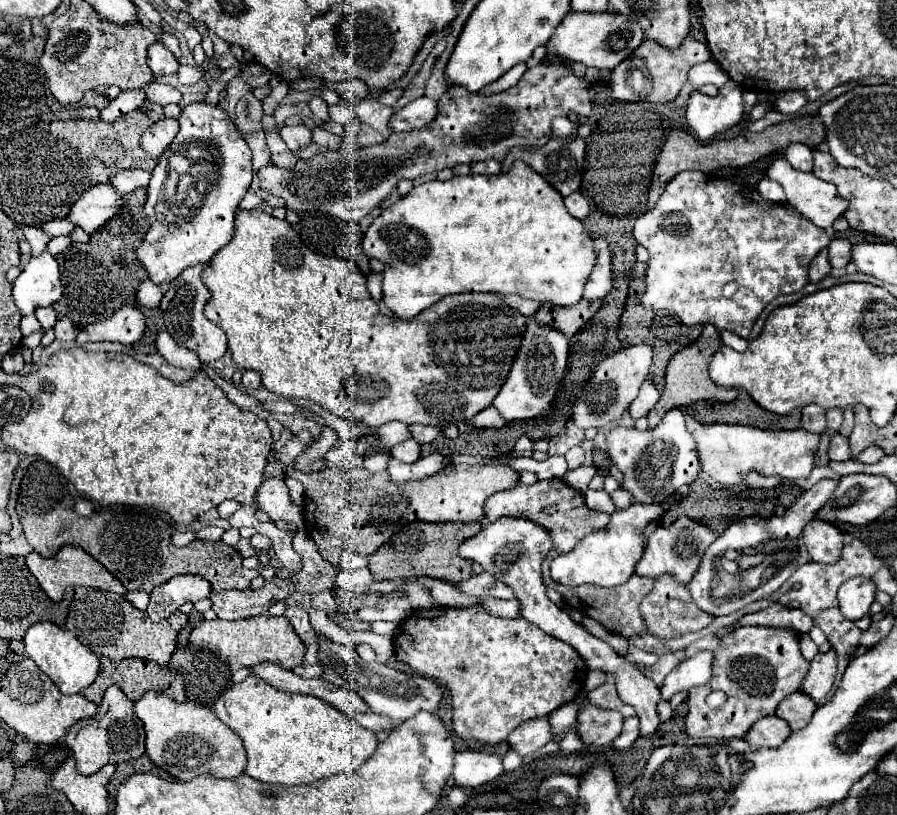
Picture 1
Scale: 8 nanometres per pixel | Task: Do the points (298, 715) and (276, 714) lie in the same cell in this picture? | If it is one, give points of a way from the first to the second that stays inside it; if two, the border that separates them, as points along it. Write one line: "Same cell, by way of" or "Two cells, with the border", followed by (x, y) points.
Same cell, by way of (287, 714)

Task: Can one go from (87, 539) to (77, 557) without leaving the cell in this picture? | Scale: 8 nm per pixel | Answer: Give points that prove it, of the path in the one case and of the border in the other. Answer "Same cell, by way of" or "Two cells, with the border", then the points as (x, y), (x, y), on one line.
Two cells, with the border (50, 557), (55, 556), (63, 546), (80, 546), (104, 566)

